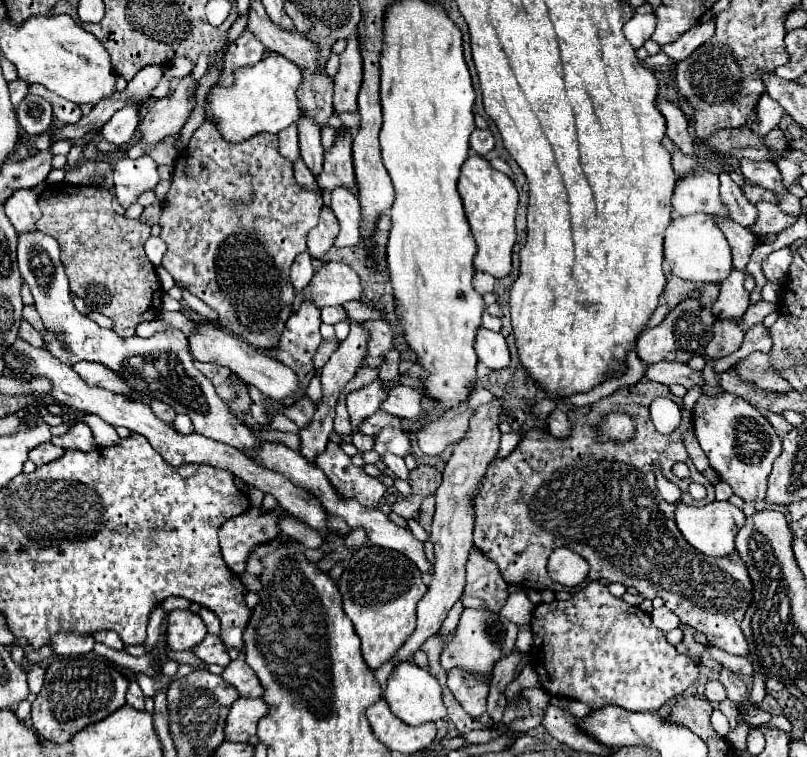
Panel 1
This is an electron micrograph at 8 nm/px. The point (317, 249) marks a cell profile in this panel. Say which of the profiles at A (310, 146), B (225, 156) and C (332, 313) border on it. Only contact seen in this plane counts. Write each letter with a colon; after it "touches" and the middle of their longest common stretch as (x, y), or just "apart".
A: apart
B: touches (313, 227)
C: apart

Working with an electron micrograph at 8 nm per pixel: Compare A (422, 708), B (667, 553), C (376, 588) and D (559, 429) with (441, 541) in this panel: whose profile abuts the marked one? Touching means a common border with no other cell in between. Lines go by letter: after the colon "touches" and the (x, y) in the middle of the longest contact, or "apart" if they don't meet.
A: touches (404, 661)
B: touches (473, 506)
C: touches (416, 619)
D: apart

